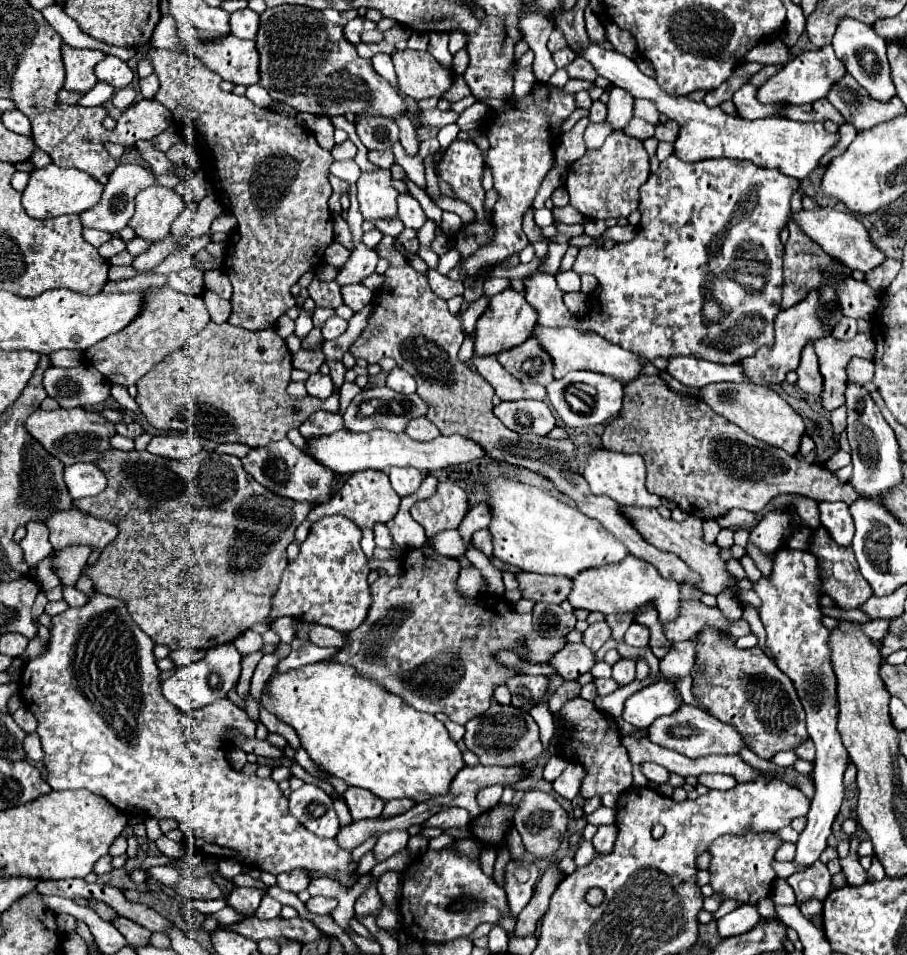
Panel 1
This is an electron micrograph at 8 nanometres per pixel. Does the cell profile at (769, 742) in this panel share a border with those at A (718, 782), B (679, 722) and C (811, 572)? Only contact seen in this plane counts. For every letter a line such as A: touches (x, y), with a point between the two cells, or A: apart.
A: apart
B: touches (729, 724)
C: touches (797, 695)

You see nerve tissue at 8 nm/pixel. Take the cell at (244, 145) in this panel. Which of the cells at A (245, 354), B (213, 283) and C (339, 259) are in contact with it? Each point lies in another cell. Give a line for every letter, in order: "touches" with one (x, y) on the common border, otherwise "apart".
A: touches (247, 328)
B: touches (230, 283)
C: touches (325, 248)

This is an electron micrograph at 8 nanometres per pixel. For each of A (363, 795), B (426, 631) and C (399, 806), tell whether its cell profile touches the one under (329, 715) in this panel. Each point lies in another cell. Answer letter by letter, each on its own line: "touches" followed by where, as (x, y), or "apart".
A: touches (369, 791)
B: touches (383, 687)
C: touches (401, 798)

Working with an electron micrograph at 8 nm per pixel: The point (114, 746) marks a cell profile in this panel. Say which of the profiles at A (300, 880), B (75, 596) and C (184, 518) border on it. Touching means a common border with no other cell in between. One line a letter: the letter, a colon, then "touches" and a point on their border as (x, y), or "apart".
A: touches (292, 869)
B: touches (82, 605)
C: touches (128, 612)

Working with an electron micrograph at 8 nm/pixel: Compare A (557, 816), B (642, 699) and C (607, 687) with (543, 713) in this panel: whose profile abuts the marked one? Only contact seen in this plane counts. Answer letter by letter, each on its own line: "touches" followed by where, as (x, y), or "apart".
A: apart
B: apart
C: apart

